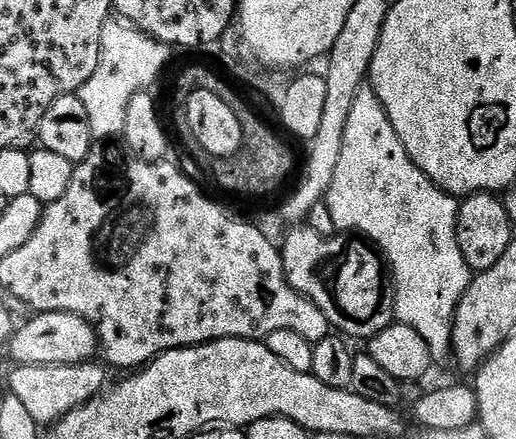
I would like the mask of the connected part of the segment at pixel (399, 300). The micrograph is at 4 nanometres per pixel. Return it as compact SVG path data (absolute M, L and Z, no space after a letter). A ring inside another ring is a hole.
M372 85L362 86L359 96L355 96L327 204L338 231L364 236L383 255L395 283L396 321L415 328L427 340L434 363L448 363L453 317L471 281L471 271L463 252L459 252L457 239L459 202L440 190L411 160Z

